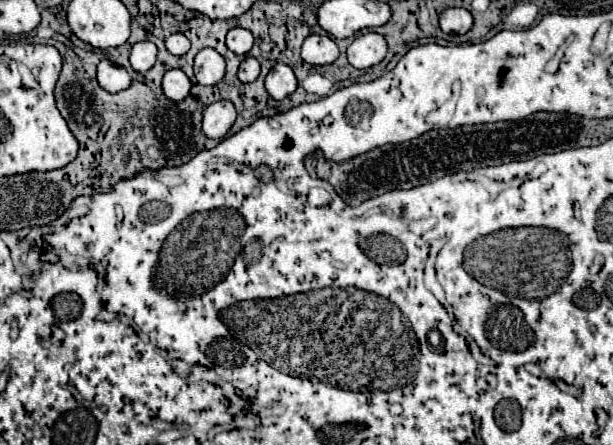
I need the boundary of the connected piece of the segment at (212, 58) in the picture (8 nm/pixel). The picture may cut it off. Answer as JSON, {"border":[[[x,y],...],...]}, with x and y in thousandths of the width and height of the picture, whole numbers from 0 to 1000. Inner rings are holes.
{"border":[[[328,110],[318,124],[315,155],[318,155],[318,178],[328,191],[351,191],[367,169],[367,137],[351,110]]]}

